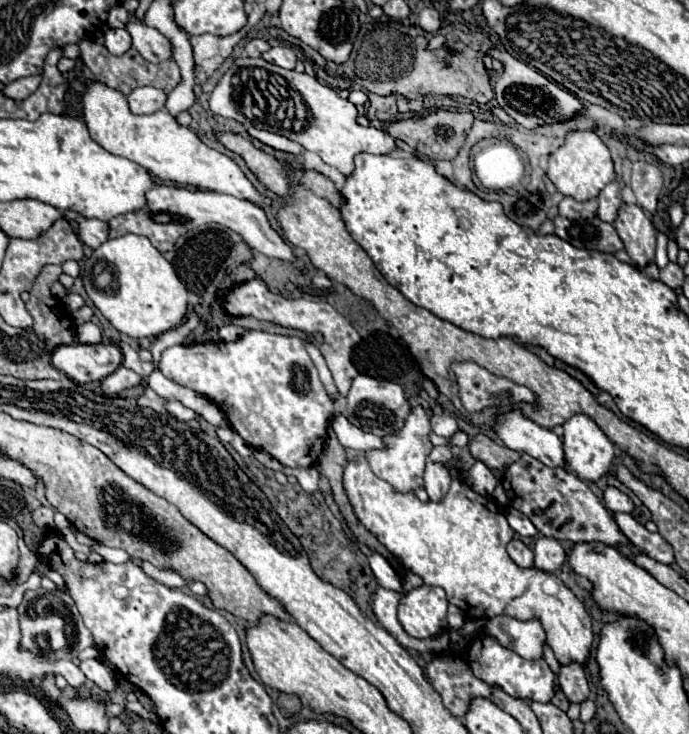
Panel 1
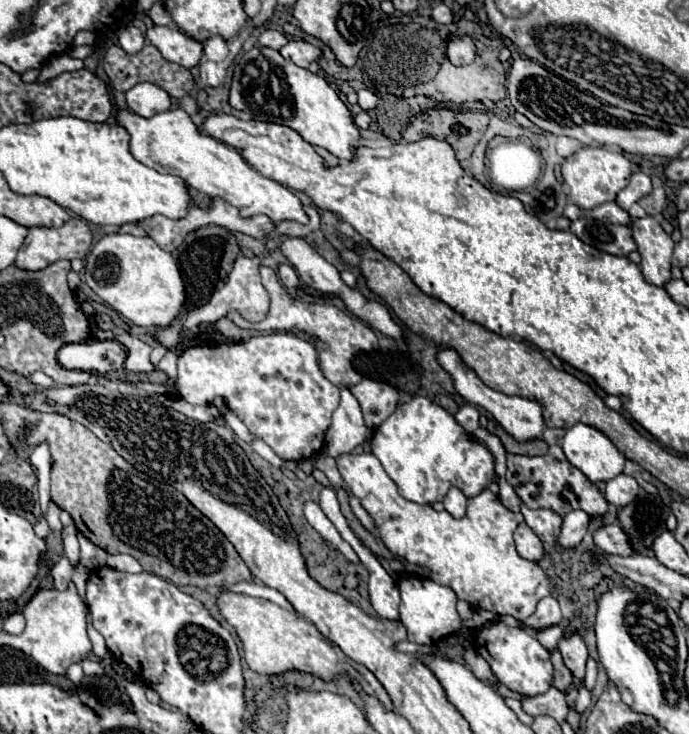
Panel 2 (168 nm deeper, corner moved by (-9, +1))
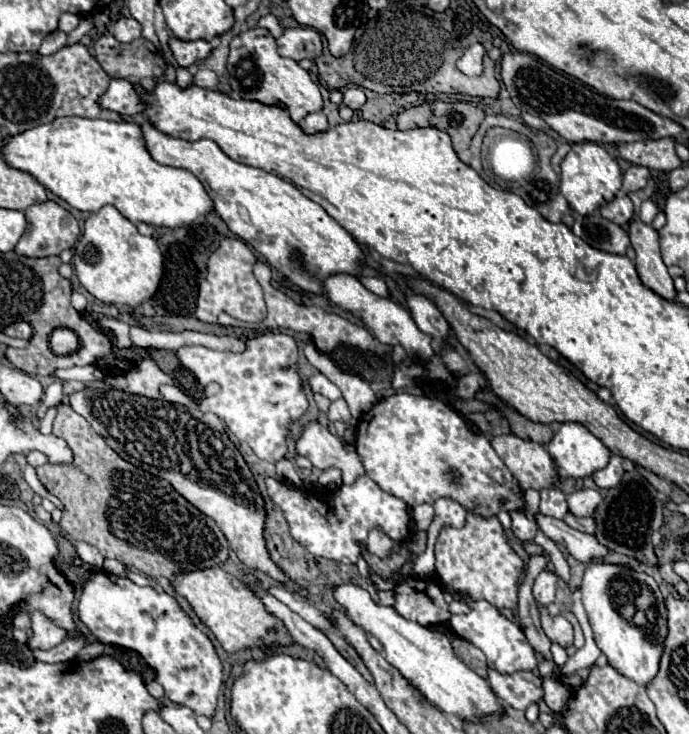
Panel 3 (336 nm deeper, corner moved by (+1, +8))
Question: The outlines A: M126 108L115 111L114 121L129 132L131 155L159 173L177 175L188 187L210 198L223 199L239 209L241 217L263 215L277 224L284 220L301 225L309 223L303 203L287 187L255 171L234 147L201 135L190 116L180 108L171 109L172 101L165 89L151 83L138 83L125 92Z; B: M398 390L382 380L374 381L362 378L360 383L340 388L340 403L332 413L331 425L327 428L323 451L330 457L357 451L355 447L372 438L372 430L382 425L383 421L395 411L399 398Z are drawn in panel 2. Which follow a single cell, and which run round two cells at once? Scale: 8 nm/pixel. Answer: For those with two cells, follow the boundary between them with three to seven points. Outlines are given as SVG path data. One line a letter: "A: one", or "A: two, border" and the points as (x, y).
A: two, border (126, 108), (145, 117), (150, 117), (156, 112), (170, 109)
B: two, border (345, 388), (358, 403), (362, 419), (371, 430)

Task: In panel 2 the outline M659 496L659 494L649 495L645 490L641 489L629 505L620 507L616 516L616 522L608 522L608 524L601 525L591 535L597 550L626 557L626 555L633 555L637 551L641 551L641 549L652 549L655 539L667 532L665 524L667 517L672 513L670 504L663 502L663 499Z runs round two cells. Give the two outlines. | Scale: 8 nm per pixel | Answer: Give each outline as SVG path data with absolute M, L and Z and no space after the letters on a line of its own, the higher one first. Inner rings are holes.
M641 489L629 505L618 510L617 522L635 553L652 549L655 539L667 532L665 524L672 511L670 504L659 496L649 495Z
M617 521L601 525L591 536L597 550L603 550L604 553L619 554L622 557L635 554Z

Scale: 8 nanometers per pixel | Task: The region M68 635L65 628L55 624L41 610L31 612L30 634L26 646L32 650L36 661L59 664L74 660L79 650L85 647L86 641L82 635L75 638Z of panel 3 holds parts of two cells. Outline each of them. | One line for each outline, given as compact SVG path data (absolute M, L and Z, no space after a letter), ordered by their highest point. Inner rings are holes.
M35 610L30 614L30 634L28 634L26 646L30 650L50 650L66 640L69 634L65 628L61 628L48 618L41 610Z
M82 635L75 638L67 637L66 640L61 642L58 646L50 650L32 650L35 655L36 661L45 662L47 664L59 664L63 662L71 662L76 658L81 648L84 648L86 641Z

